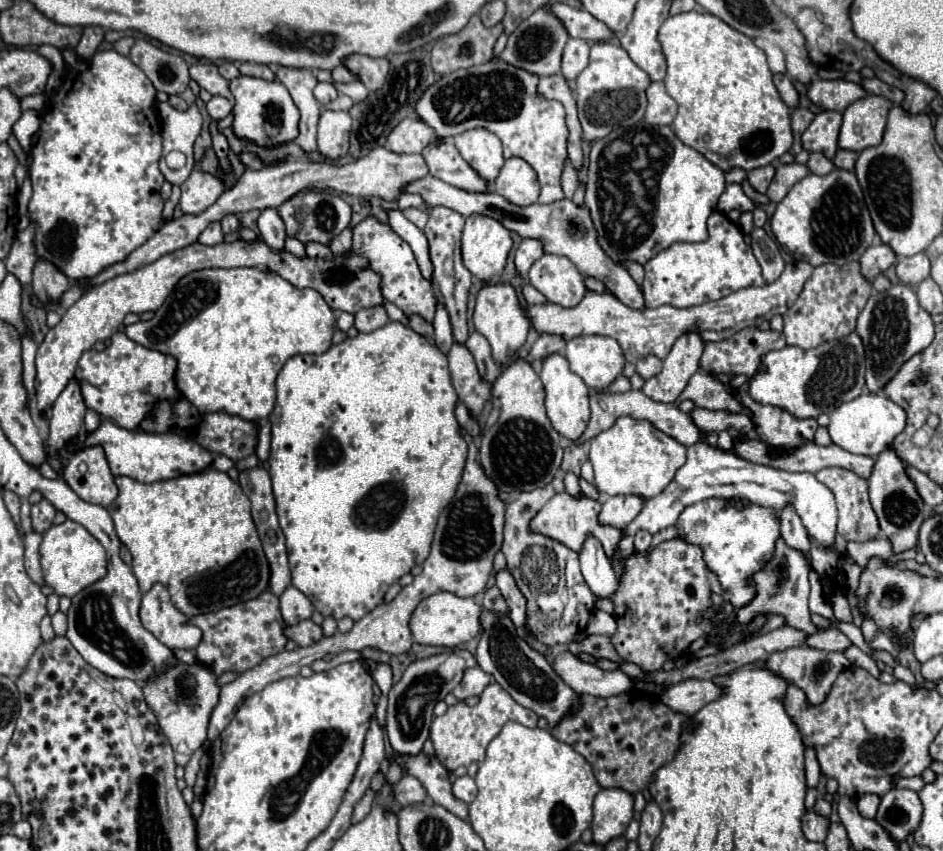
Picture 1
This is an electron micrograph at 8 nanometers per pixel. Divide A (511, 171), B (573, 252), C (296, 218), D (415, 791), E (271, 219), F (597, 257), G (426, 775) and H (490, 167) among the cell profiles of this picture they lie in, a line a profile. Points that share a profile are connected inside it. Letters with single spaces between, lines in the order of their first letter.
A
B F
C
D
E
G
H

